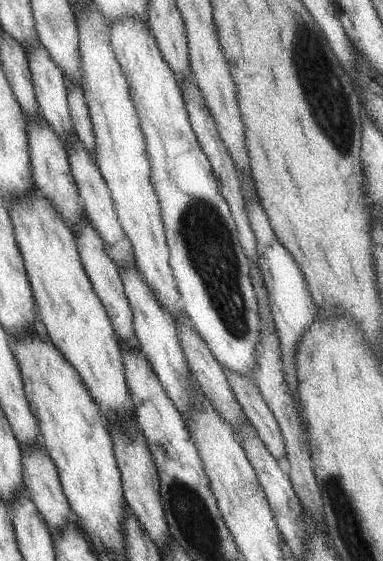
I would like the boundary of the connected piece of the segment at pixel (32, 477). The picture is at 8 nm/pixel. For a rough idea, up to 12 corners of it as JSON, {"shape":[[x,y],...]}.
{"shape":[[40,444],[22,451],[25,490],[55,537],[71,511]]}

